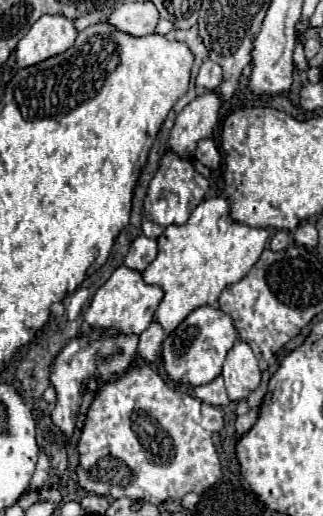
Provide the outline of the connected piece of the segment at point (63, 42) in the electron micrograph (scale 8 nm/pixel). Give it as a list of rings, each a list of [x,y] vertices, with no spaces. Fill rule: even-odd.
[[[42,16],[16,46],[20,68],[34,66],[56,54],[66,52],[78,36],[72,20],[64,16]]]

